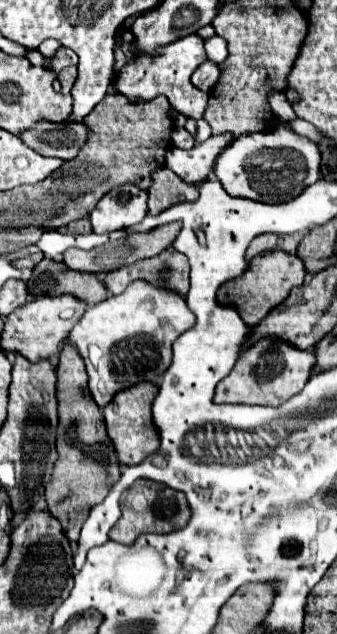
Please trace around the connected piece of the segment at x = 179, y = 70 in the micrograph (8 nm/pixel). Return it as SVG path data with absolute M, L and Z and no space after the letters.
M190 34L190 36L184 36L180 40L174 40L166 46L160 46L156 48L156 54L150 56L150 54L144 54L140 52L138 58L132 58L132 60L126 60L126 64L116 72L114 80L112 80L112 86L118 94L126 96L130 102L150 102L154 100L156 96L164 94L172 108L176 112L180 112L182 116L186 118L194 118L194 120L200 120L202 118L202 112L206 110L206 100L208 100L208 94L200 92L192 82L190 82L190 76L192 72L206 60L206 50L204 50L204 42L200 40L200 36L196 34Z

